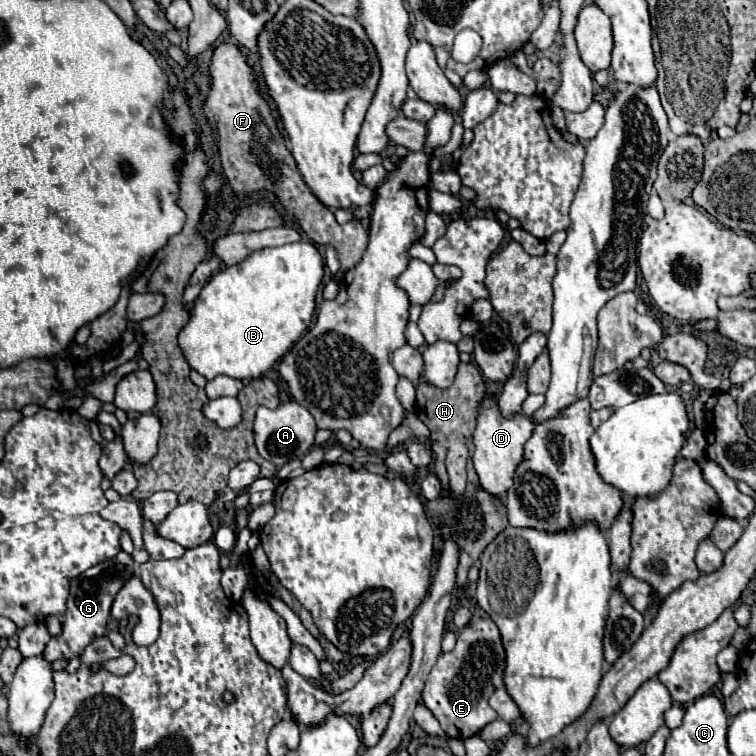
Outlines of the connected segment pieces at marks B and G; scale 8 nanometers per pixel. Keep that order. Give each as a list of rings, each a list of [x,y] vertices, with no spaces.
[[[308,241],[256,249],[246,261],[214,275],[200,291],[190,321],[178,335],[190,367],[208,381],[218,375],[262,377],[310,327],[322,277],[324,259]]]
[[[120,551],[112,559],[106,559],[82,575],[74,577],[70,581],[70,597],[68,597],[68,609],[62,617],[62,633],[58,637],[52,637],[42,653],[46,661],[56,661],[56,659],[72,659],[78,657],[86,645],[90,645],[94,639],[106,635],[106,623],[110,619],[110,605],[116,597],[116,593],[122,589],[126,579],[130,579],[134,573],[134,559],[132,555]]]

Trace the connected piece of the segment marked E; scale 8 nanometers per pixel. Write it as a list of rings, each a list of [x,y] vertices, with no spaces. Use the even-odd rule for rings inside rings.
[[[474,619],[466,625],[458,637],[456,647],[450,653],[442,653],[432,667],[426,687],[422,691],[424,705],[440,721],[442,729],[450,737],[466,739],[476,735],[484,725],[498,719],[494,709],[488,705],[494,689],[502,687],[502,675],[506,669],[506,655],[500,641],[500,631],[492,619]]]

